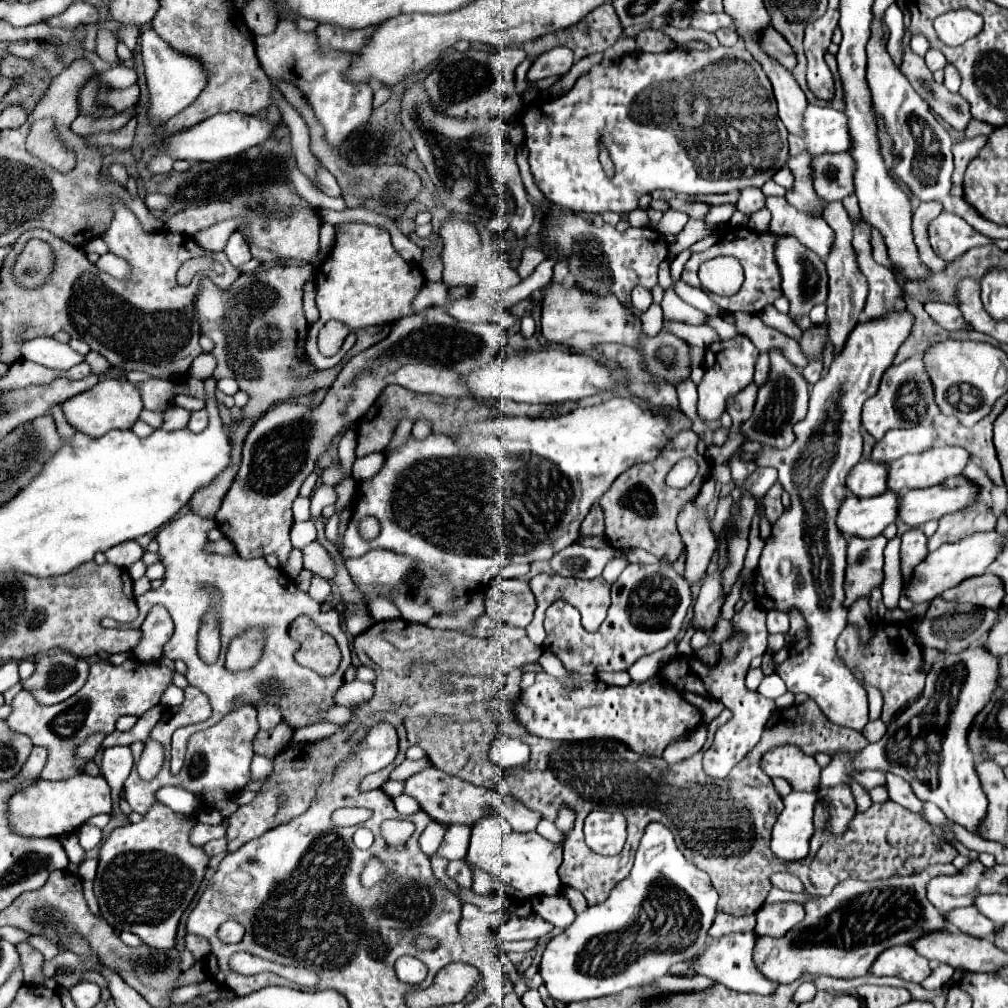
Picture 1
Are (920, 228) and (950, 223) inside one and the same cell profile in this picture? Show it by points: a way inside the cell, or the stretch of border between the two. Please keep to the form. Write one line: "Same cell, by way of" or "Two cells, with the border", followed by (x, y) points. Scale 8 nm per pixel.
Two cells, with the border (944, 211), (937, 218), (932, 219), (932, 222), (929, 224), (928, 239), (933, 252), (946, 263)

